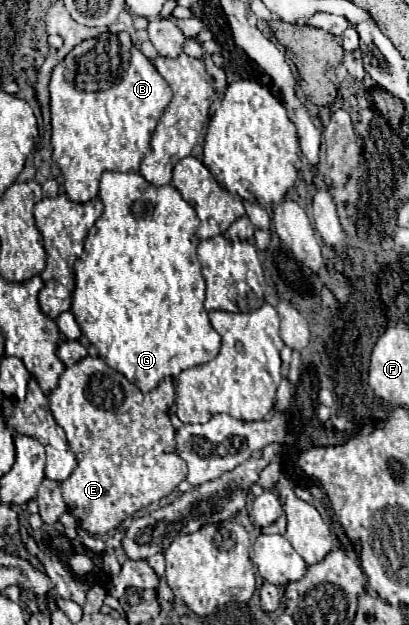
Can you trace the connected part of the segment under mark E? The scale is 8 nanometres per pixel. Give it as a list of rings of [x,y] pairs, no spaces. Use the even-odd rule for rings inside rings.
[[[87,356],[61,374],[59,386],[49,394],[49,408],[55,422],[67,432],[67,442],[77,456],[77,470],[61,484],[61,490],[69,512],[83,530],[89,534],[107,534],[137,510],[171,494],[185,480],[187,464],[175,454],[175,428],[169,420],[173,402],[175,386],[171,378],[163,378],[151,392],[141,392],[99,356]]]

